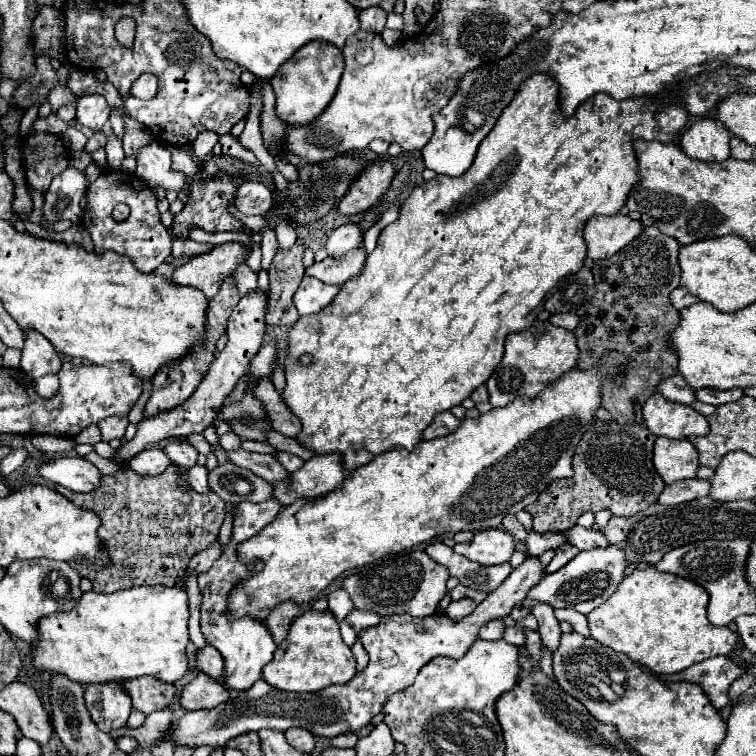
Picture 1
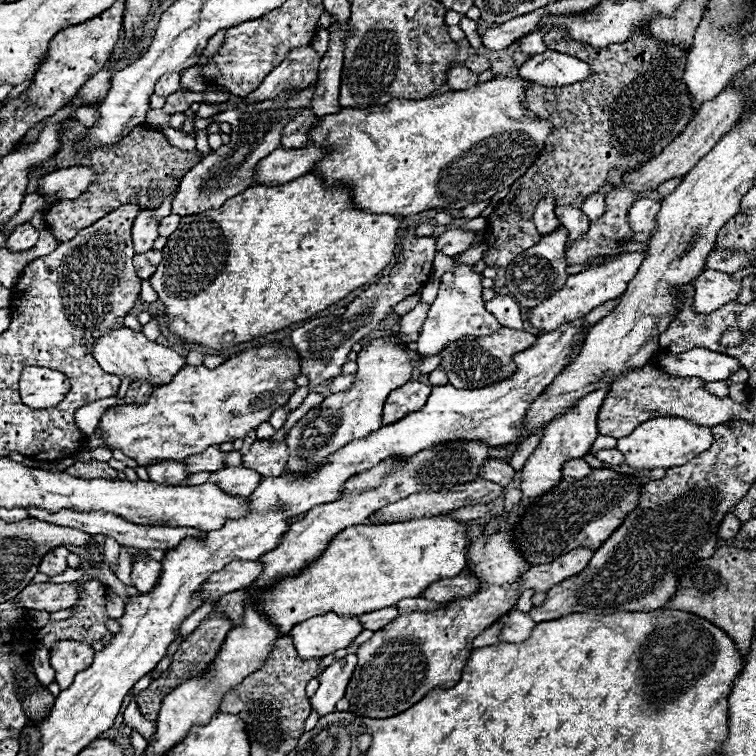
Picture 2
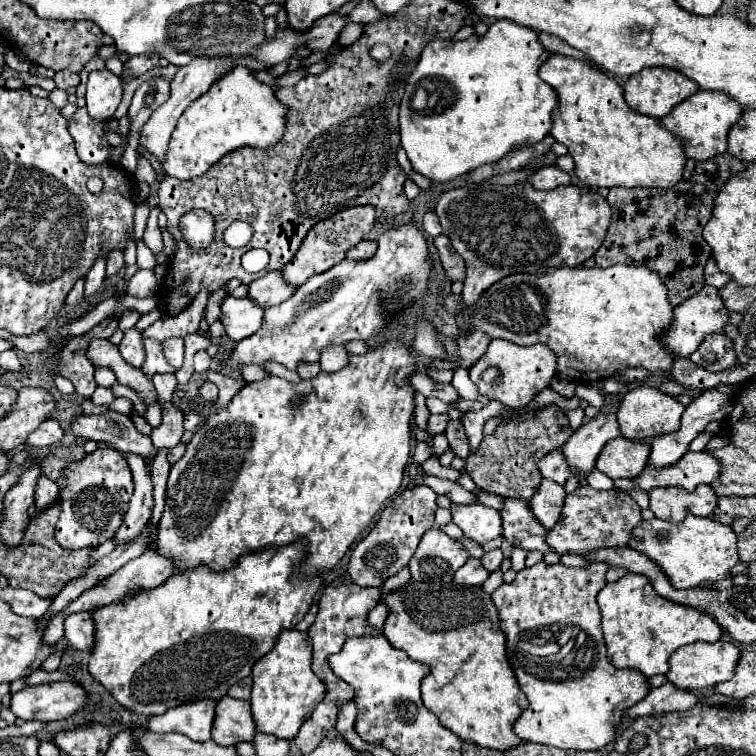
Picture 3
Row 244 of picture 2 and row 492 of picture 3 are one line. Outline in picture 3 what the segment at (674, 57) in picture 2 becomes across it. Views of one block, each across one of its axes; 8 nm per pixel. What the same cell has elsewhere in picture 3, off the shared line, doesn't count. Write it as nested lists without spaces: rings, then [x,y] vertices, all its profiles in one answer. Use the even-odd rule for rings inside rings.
[[[554,404],[544,406],[534,414],[534,418],[502,422],[494,430],[494,434],[484,436],[484,440],[480,442],[478,454],[466,460],[466,472],[470,474],[470,478],[476,482],[480,490],[498,494],[502,498],[530,500],[534,494],[534,488],[538,486],[540,458],[552,452],[554,448],[564,446],[570,434],[572,434],[572,428],[568,426],[564,412]]]

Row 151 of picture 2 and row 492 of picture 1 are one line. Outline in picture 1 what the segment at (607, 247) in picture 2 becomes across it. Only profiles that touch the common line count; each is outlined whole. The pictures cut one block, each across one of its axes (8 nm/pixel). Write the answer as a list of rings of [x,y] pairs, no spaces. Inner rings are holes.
[[[682,480],[676,484],[666,486],[666,490],[660,494],[660,504],[684,504],[690,502],[692,498],[702,498],[708,496],[708,480]]]

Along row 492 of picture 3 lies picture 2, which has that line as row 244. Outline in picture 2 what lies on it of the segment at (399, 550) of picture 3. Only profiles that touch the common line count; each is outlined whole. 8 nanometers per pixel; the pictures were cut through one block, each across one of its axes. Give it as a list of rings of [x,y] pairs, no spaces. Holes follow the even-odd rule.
[[[410,226],[404,236],[402,236],[402,248],[398,258],[398,264],[392,268],[390,274],[382,276],[378,282],[370,284],[364,292],[360,292],[348,306],[342,316],[320,316],[302,328],[296,328],[290,334],[292,346],[300,352],[300,364],[302,364],[302,374],[310,378],[310,388],[332,380],[336,374],[342,372],[342,366],[348,360],[352,344],[360,342],[364,336],[374,332],[384,318],[392,312],[392,308],[412,296],[416,290],[420,290],[430,274],[432,274],[432,262],[434,262],[434,252],[436,252],[436,242],[432,236],[416,236],[416,226]]]

